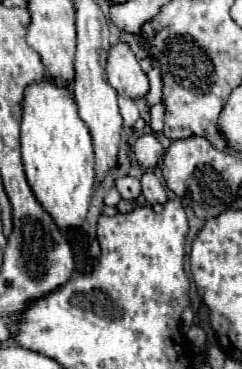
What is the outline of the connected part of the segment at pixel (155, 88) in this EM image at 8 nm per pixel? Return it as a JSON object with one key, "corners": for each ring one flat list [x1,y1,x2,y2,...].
{"corners":[[152,61,152,71,148,73,148,81,150,81,150,91,146,93,144,101,146,101,146,107,152,109,156,103,162,101,162,79,160,79,160,73,154,61]]}

